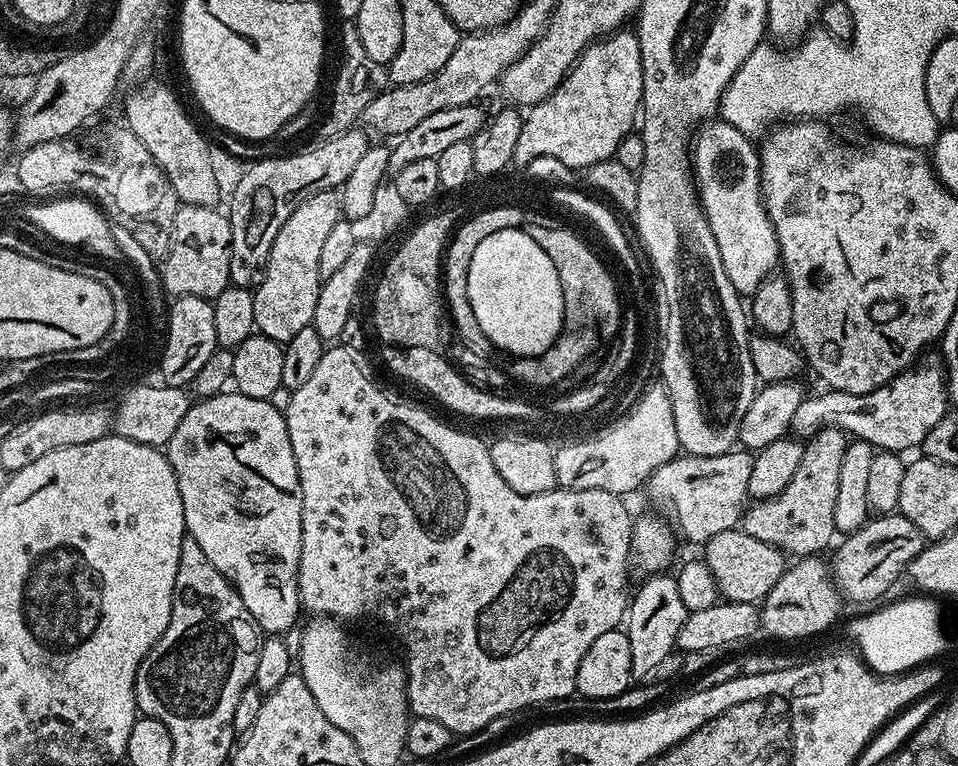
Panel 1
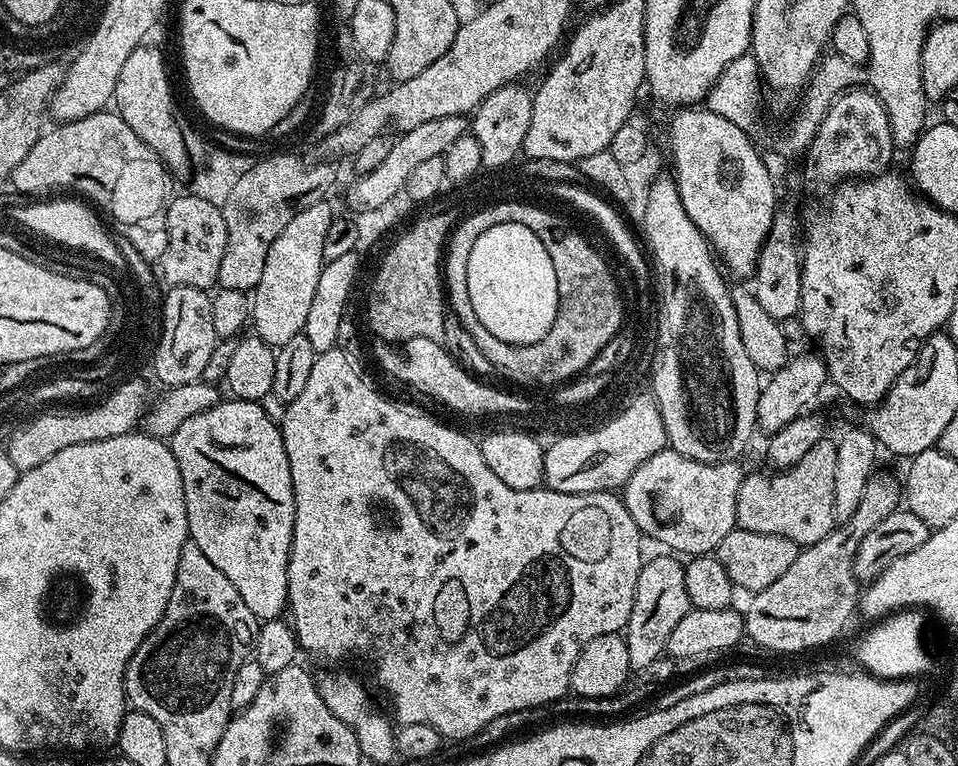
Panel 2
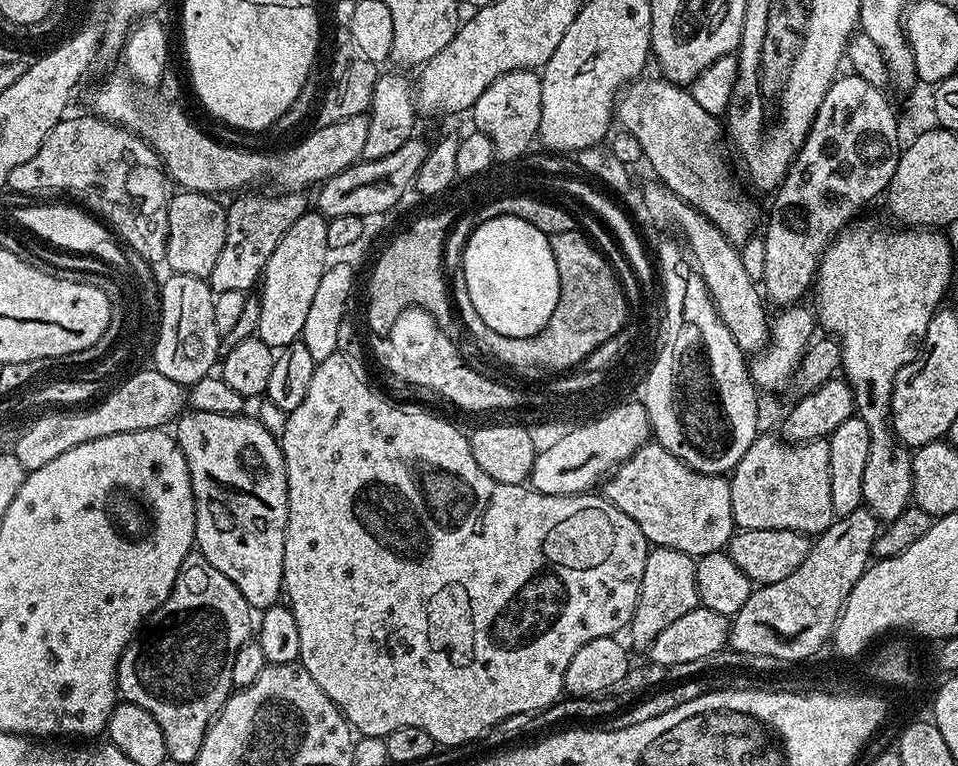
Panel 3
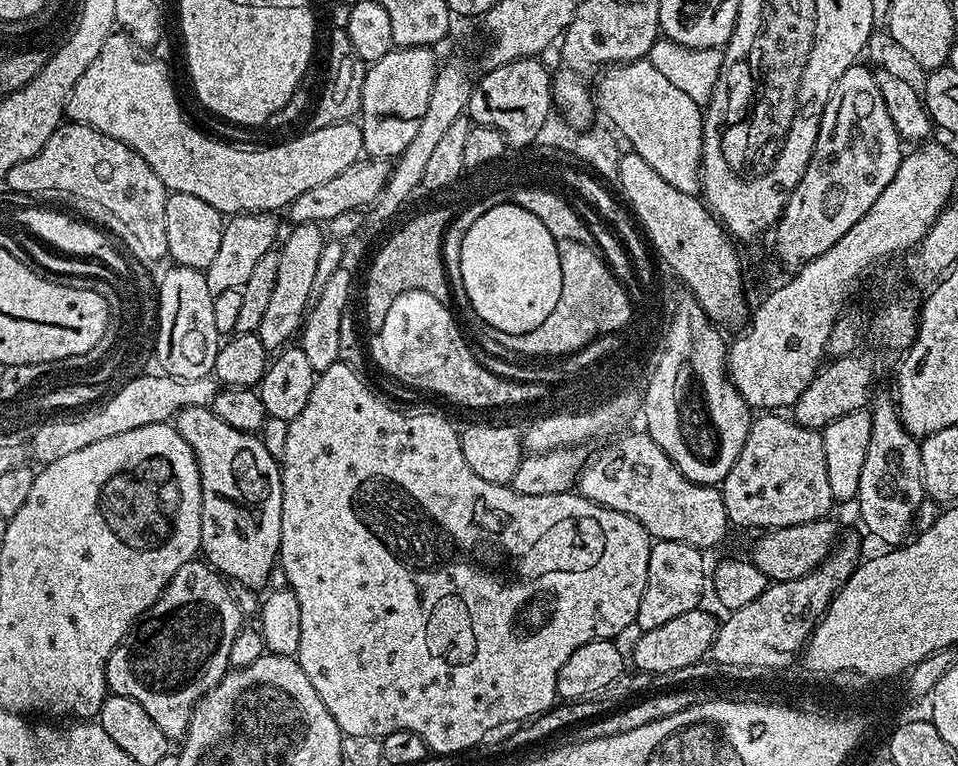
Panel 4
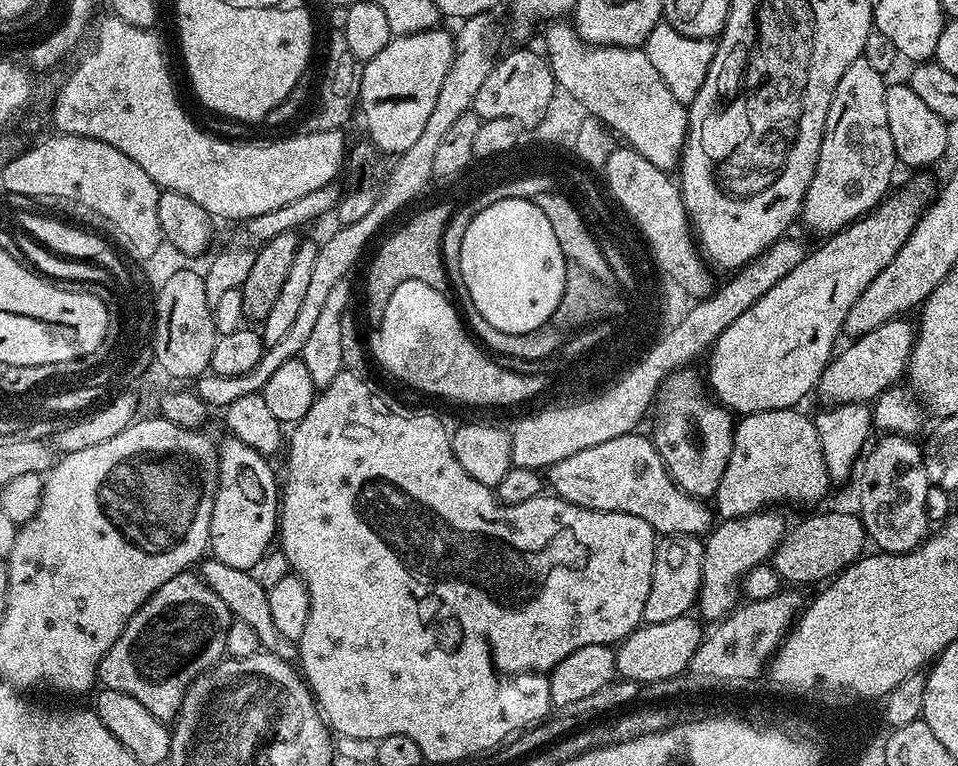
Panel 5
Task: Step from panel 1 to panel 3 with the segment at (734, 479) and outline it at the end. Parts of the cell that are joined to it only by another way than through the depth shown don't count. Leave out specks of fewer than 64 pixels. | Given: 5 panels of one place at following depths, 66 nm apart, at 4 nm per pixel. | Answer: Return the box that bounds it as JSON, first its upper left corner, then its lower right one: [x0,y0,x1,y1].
[606,442,736,558]

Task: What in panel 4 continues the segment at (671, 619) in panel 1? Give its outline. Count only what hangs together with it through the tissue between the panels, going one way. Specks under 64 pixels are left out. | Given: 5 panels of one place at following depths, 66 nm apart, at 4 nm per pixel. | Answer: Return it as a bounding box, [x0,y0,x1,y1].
[635,540,704,632]

